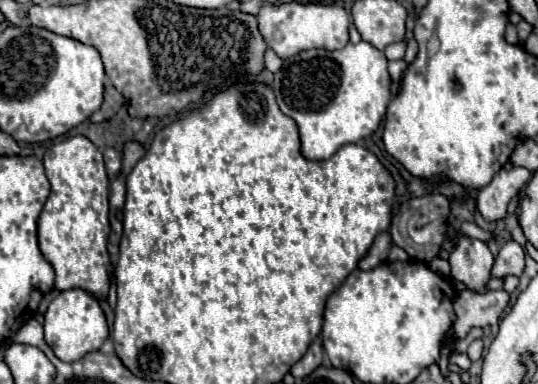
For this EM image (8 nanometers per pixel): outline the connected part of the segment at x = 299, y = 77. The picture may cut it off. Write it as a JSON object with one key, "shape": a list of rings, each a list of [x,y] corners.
{"shape":[[[360,40],[358,44],[348,42],[340,50],[314,48],[314,50],[304,50],[296,56],[286,58],[282,68],[274,74],[272,88],[276,92],[280,110],[286,116],[294,118],[300,128],[302,154],[308,160],[328,160],[340,146],[360,142],[378,130],[386,114],[386,106],[390,102],[390,82],[392,80],[388,74],[388,60],[384,52]]]}

